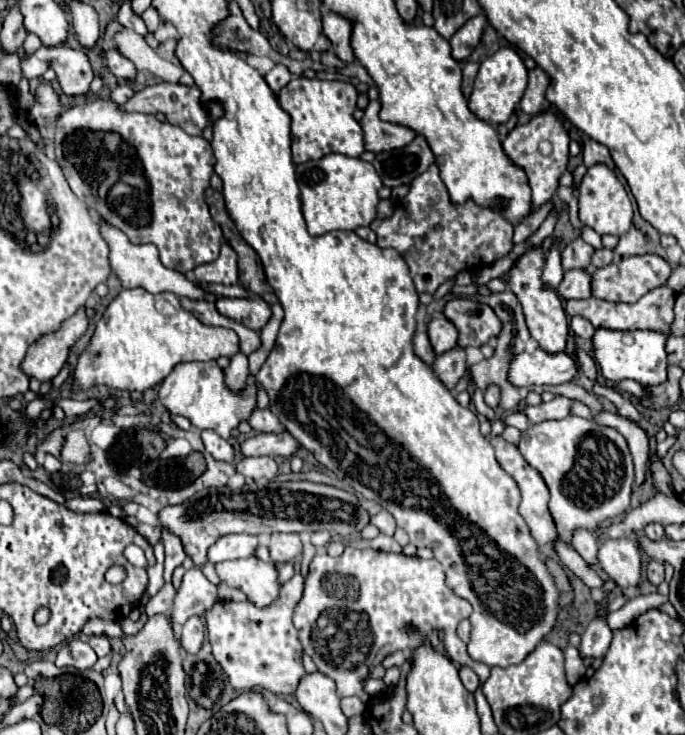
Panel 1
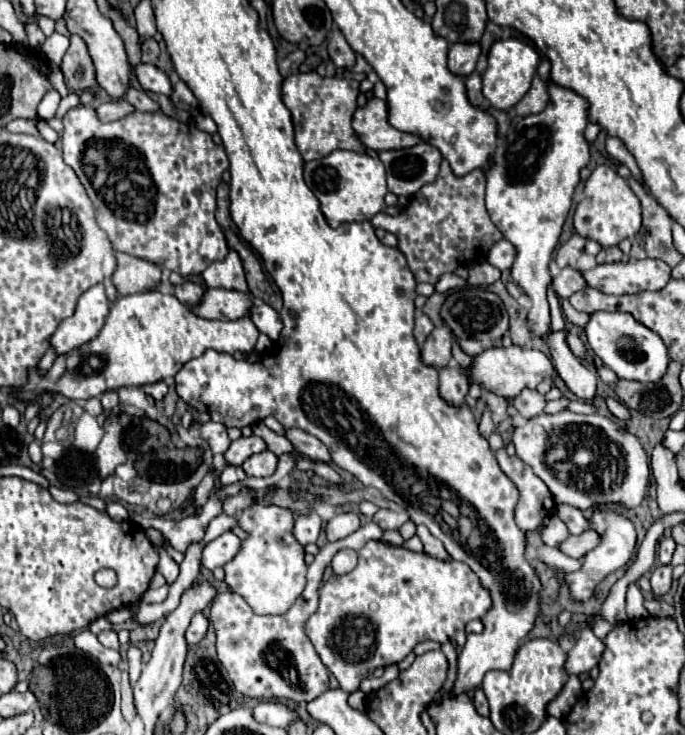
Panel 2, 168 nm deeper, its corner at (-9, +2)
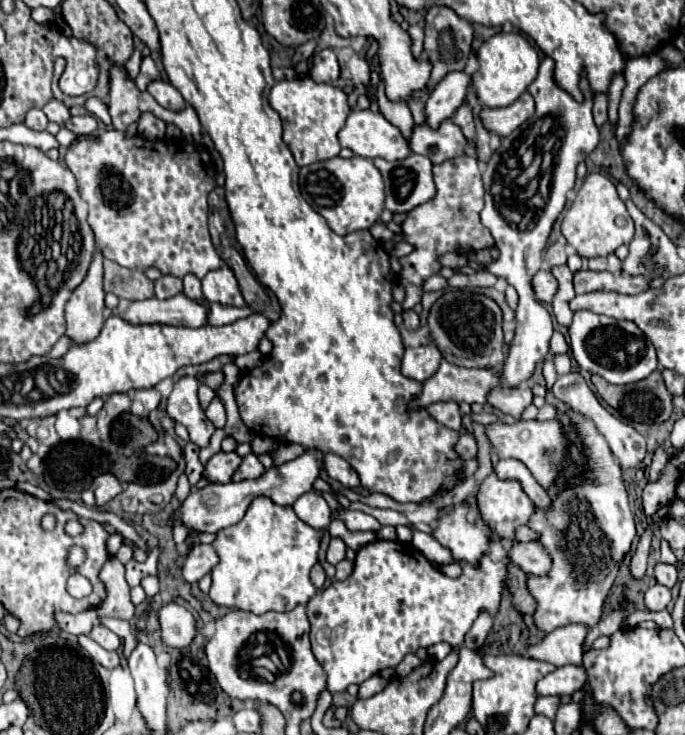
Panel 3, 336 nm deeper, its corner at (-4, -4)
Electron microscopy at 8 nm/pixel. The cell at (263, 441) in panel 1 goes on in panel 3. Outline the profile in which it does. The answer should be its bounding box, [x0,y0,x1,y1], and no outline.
[206,451,242,483]

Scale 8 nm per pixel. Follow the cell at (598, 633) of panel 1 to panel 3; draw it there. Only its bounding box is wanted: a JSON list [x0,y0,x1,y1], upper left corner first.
[536,665,588,695]

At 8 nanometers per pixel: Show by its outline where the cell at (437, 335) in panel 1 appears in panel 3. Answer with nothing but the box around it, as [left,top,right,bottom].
[402,343,442,381]

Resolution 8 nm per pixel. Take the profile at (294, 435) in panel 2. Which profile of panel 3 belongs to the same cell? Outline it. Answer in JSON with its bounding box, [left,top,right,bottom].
[324,453,360,489]

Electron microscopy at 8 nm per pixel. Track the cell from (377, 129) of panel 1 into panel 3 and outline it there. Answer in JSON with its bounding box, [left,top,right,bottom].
[338,109,410,161]

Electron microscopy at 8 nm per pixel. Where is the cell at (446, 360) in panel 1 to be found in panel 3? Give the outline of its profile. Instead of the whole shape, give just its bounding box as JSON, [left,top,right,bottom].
[428,401,460,429]

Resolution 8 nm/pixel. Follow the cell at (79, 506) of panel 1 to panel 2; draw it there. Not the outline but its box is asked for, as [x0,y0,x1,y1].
[107,503,129,523]

